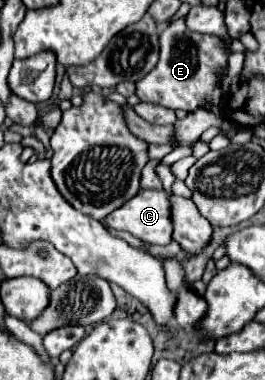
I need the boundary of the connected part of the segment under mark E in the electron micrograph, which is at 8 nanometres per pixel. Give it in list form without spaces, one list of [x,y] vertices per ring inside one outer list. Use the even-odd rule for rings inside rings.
[[[184,19],[170,23],[160,33],[160,61],[152,73],[136,83],[136,95],[144,103],[164,105],[168,109],[194,111],[204,103],[222,105],[224,93],[216,87],[218,71],[226,67],[228,51],[226,45],[214,35],[200,35],[186,29]]]

